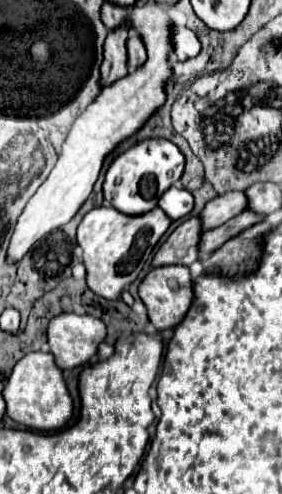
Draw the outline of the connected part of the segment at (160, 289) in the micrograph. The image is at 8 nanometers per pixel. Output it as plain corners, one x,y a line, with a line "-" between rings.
163,266
163,268
153,268
143,282
139,284
139,298
143,300
145,308
147,308
147,316
149,322
157,328
157,330
167,330
177,326
183,316
187,314
191,300
193,300
193,282
189,276
189,268
185,266

